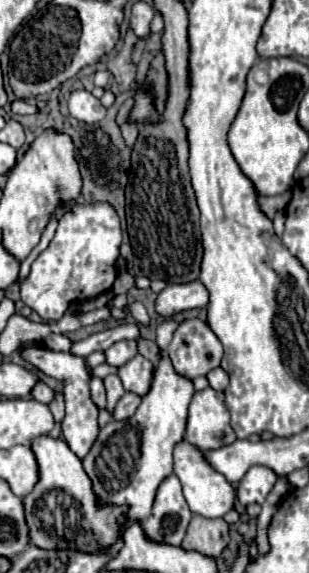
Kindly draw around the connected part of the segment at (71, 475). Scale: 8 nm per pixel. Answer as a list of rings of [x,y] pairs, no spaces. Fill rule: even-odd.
[[[43,435],[33,441],[31,449],[41,473],[35,489],[23,499],[31,543],[41,549],[99,549],[99,545],[111,545],[111,541],[115,541],[115,529],[119,529],[123,509],[111,509],[111,505],[97,507],[95,495],[91,493],[91,481],[83,473],[81,459],[65,441]]]

